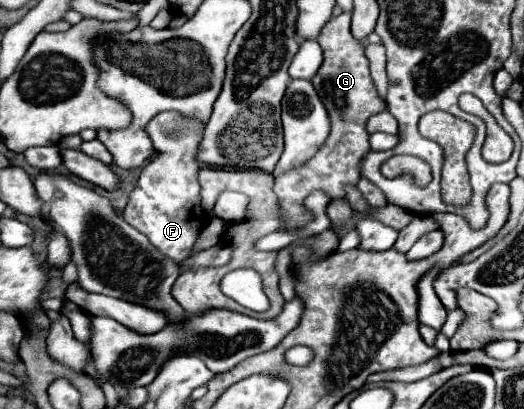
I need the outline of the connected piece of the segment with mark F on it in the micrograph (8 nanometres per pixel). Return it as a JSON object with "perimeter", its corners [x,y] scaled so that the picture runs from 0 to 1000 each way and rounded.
{"perimeter":[[[315,271],[296,281],[277,311],[300,379],[273,408],[258,462],[250,467],[246,496],[235,511],[235,535],[273,570],[288,599],[315,628],[330,633],[345,658],[372,653],[418,653],[437,643],[445,604],[410,599],[403,609],[372,614],[372,589],[384,560],[399,545],[399,526],[387,511],[376,423],[376,359],[387,335],[387,306],[372,291],[357,291],[338,271]]]}

